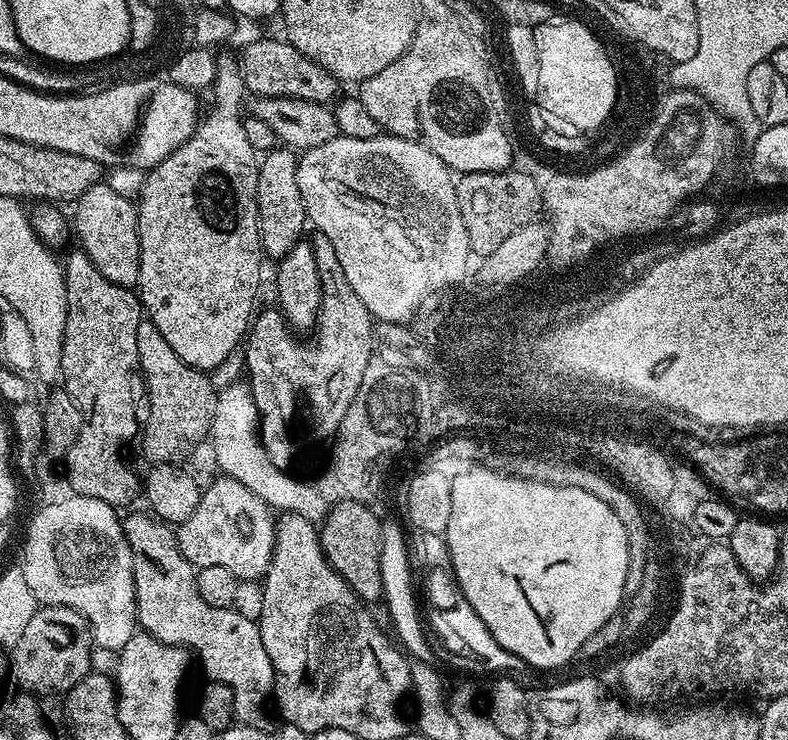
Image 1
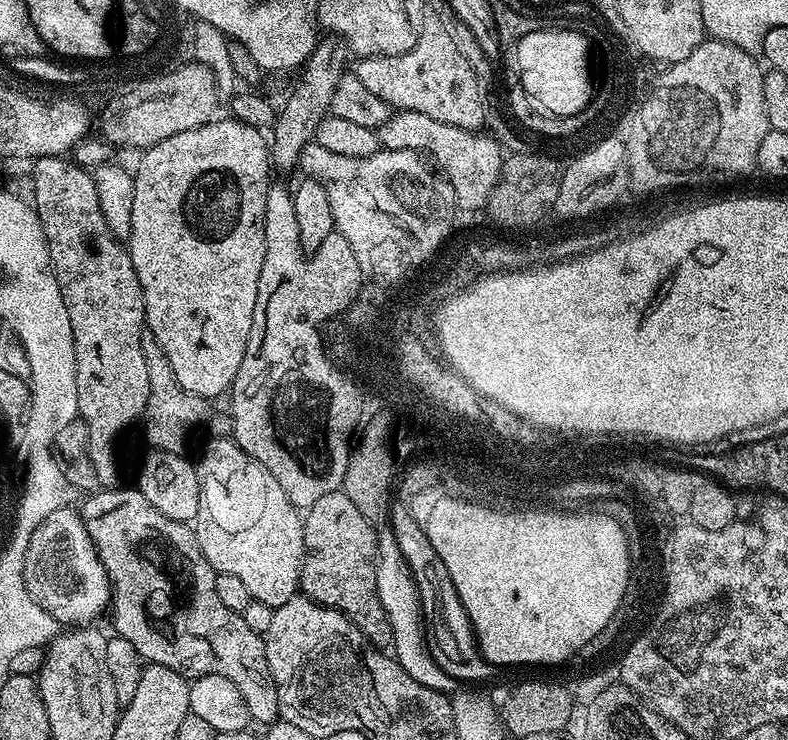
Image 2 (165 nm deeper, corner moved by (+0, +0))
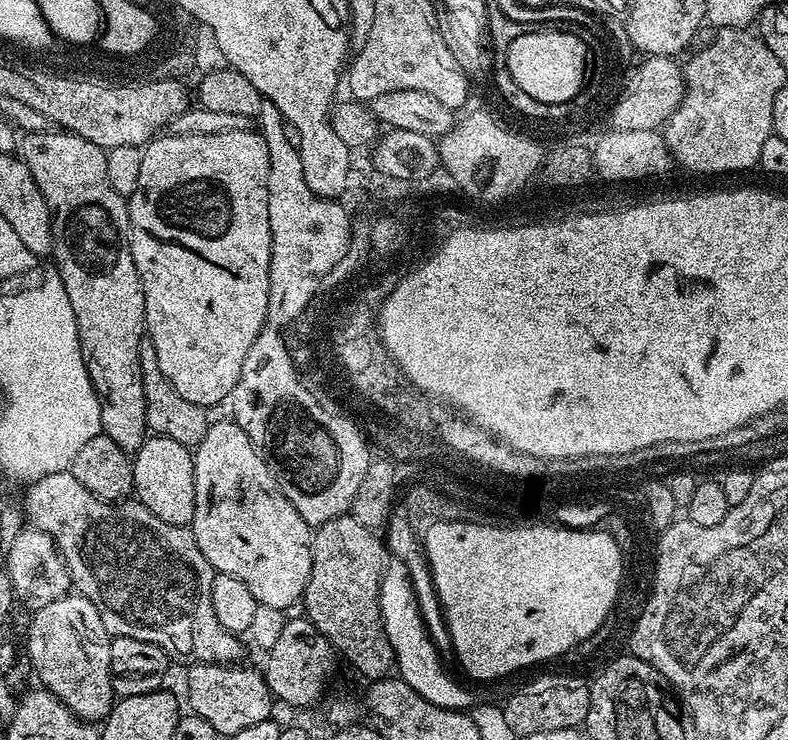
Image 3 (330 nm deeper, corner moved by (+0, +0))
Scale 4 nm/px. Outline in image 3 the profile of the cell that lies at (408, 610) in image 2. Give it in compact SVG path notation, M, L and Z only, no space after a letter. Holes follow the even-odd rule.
M395 558L389 559L384 566L380 583L380 609L382 622L386 626L386 638L390 638L390 646L396 655L395 665L399 677L427 701L444 709L463 711L474 708L480 697L458 681L452 680L444 670L440 662L441 653L437 652L436 645L432 643L428 627L424 624L424 615L420 613L420 603L410 574L403 562Z

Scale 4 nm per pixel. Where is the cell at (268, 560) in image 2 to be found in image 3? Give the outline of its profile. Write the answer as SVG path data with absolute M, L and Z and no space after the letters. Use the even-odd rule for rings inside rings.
M220 422L209 424L206 430L206 438L202 438L202 442L194 450L194 478L196 479L196 505L194 506L194 518L190 527L194 538L198 542L198 550L202 550L202 554L206 554L210 566L216 572L234 574L234 578L239 578L249 588L250 594L254 594L257 604L265 604L266 606L274 606L285 610L291 609L291 604L299 605L312 569L312 537L314 532L309 524L304 521L302 514L298 514L298 510L294 510L294 506L288 501L286 494L282 494L274 474L266 466L263 458L260 457L260 451L250 442L246 430L242 430L242 426L236 426L235 424L222 424Z

